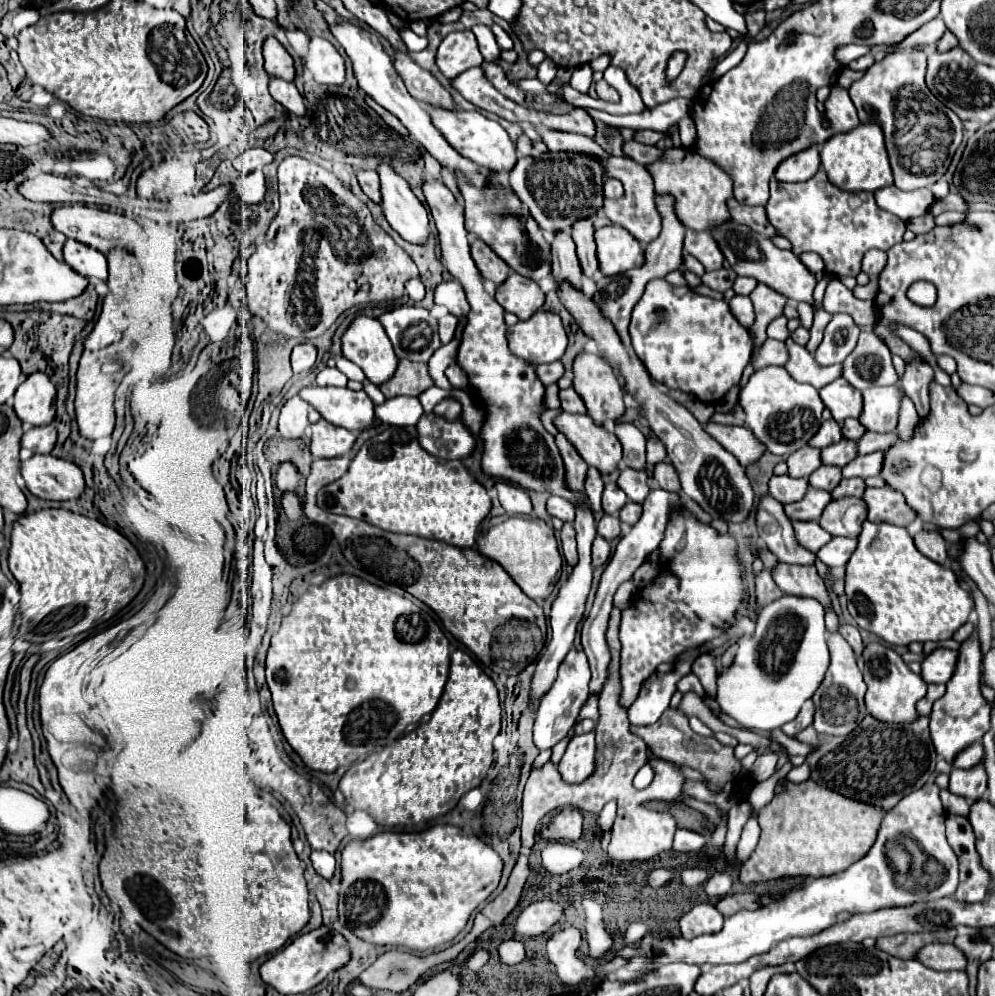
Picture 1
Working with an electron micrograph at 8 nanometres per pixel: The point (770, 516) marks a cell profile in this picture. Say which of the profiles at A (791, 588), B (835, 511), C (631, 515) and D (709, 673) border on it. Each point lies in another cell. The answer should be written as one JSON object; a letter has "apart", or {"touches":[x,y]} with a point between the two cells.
{"A":{"touches":[795,564]},"B":"apart","C":"apart","D":"apart"}

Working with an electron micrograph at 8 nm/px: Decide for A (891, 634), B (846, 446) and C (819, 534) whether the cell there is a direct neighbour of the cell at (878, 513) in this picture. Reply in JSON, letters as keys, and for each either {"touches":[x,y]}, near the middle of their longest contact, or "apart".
{"A":{"touches":[884,522]},"B":"apart","C":"apart"}

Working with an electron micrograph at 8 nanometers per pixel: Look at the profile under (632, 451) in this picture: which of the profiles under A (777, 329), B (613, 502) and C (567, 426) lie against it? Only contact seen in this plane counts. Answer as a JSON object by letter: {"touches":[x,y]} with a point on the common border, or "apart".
{"A":"apart","B":"apart","C":{"touches":[621,444]}}

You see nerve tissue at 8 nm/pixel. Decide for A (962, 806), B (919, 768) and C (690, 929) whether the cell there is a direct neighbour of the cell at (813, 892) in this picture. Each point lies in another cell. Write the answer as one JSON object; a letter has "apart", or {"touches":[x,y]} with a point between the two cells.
{"A":{"touches":[941,802]},"B":{"touches":[907,795]},"C":{"touches":[703,934]}}

